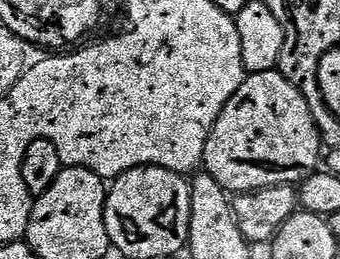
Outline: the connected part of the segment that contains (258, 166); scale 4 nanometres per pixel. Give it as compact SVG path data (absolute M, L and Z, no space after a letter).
M280 71L246 74L243 85L223 105L223 113L215 121L205 146L204 170L227 192L258 191L275 185L300 184L302 179L314 174L323 163L323 140L315 125L315 117L311 117L311 109L307 109L307 101L303 101L303 93L287 81Z

